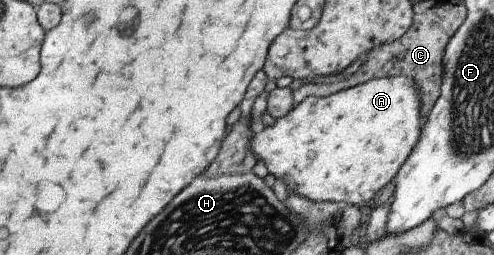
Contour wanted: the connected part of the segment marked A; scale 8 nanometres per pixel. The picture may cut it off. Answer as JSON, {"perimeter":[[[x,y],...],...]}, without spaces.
{"perimeter":[[[406,75],[377,77],[323,97],[306,97],[296,103],[270,126],[255,127],[247,149],[260,160],[269,174],[282,180],[285,190],[312,202],[328,201],[339,205],[362,207],[386,186],[400,165],[413,153],[421,122],[419,94],[413,80]]]}

